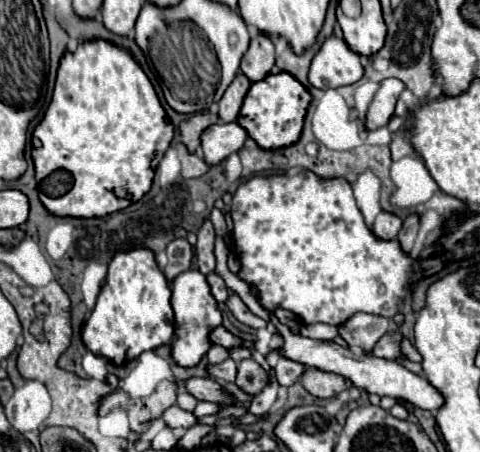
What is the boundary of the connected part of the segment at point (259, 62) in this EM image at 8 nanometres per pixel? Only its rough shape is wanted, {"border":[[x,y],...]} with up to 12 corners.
{"border":[[265,33],[251,39],[241,71],[265,79],[275,65],[275,47]]}

